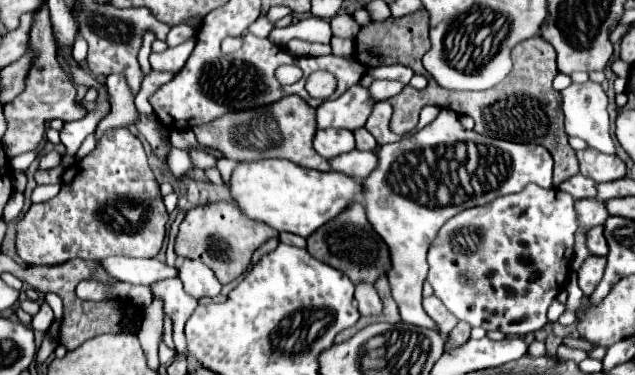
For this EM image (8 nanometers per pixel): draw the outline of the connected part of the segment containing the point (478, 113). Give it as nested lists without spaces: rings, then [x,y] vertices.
[[[540,35],[528,41],[518,43],[512,49],[514,67],[510,75],[488,91],[450,91],[442,89],[432,77],[428,79],[428,87],[424,91],[412,89],[402,91],[398,97],[390,99],[394,109],[390,129],[398,135],[412,131],[418,123],[418,113],[424,105],[438,105],[456,111],[458,115],[468,115],[474,119],[474,131],[480,135],[490,135],[506,141],[518,143],[538,143],[544,145],[554,157],[554,185],[558,187],[562,181],[578,173],[576,151],[568,145],[568,137],[564,133],[564,117],[562,117],[562,97],[552,89],[552,79],[556,77],[556,51],[544,41]]]

